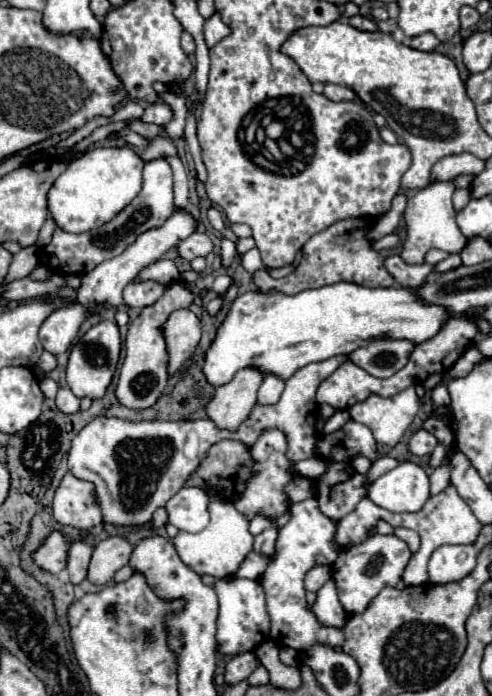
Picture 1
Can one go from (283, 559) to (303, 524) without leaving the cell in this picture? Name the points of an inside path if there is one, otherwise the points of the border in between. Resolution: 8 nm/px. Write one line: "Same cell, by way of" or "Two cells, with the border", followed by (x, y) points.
Same cell, by way of (298, 535)

